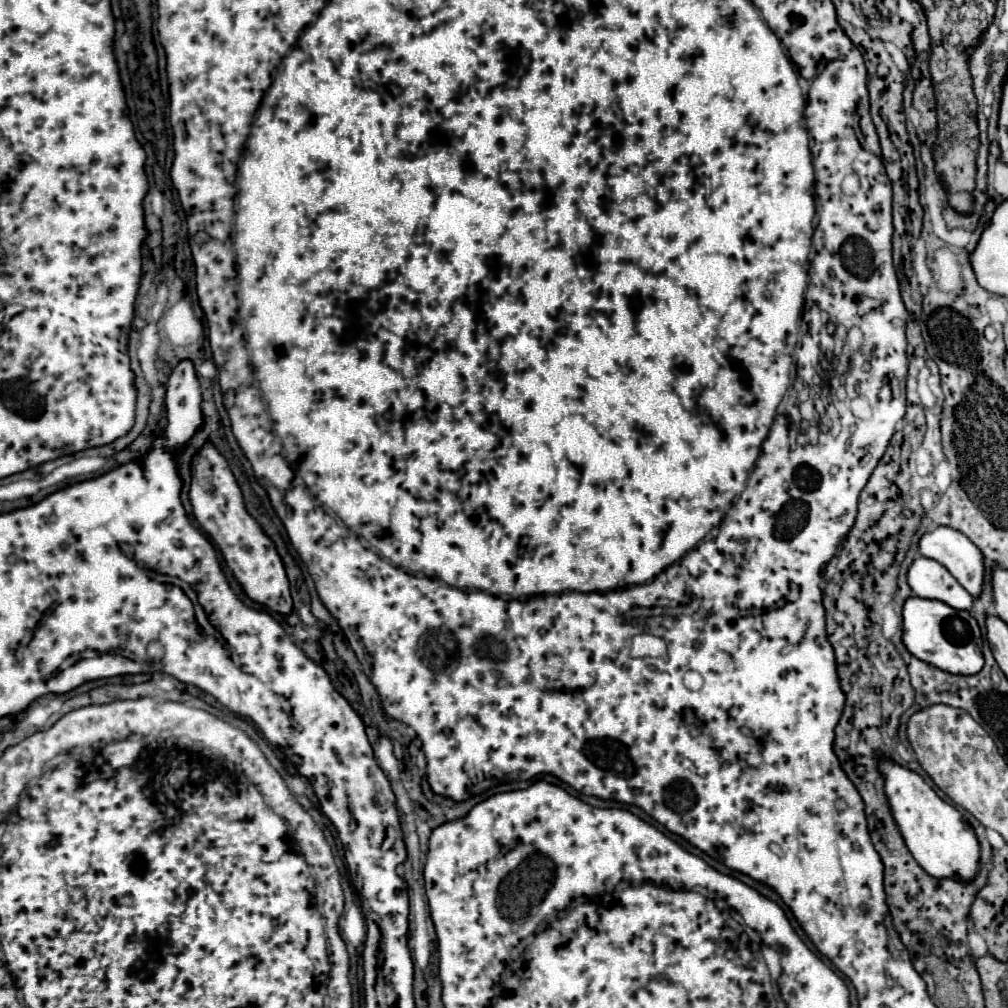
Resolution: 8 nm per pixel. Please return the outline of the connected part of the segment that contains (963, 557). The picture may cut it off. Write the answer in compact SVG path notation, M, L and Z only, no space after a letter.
M938 526L920 538L918 550L922 556L946 566L972 596L980 594L984 582L984 558L962 532Z

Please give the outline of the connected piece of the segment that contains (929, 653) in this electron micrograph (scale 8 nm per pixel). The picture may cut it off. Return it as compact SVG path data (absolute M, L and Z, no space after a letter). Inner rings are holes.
M910 596L906 600L902 640L912 656L950 674L976 674L984 666L978 622L970 612L956 610L940 600L926 600L918 596Z

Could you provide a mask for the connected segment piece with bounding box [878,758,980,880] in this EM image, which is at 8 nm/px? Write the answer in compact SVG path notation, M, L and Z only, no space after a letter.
M882 758L878 770L884 776L888 806L914 860L934 878L974 878L980 860L980 846L972 826L964 824L962 814L954 806L946 804L922 776L894 760Z

